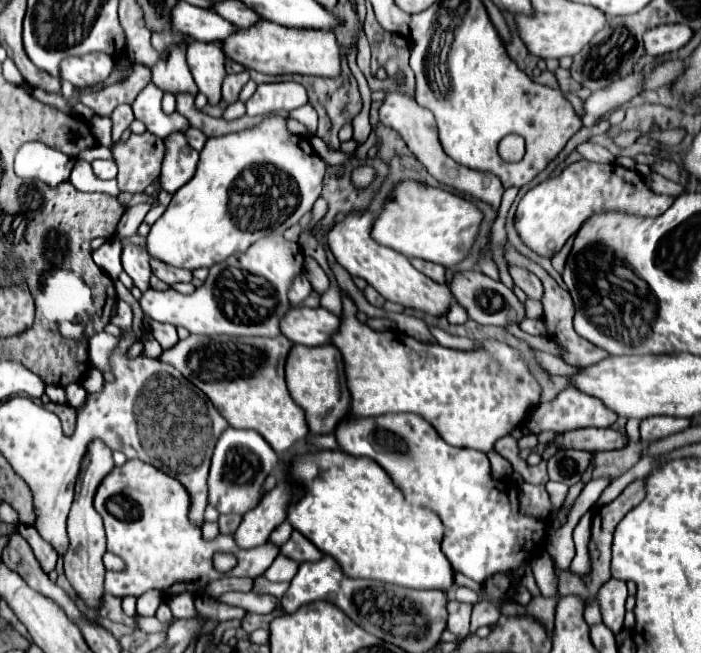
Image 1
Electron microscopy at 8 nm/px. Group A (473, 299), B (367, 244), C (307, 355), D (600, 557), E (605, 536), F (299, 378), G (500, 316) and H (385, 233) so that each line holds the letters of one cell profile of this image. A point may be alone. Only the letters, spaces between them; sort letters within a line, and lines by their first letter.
A G
B
C F
D E
H

